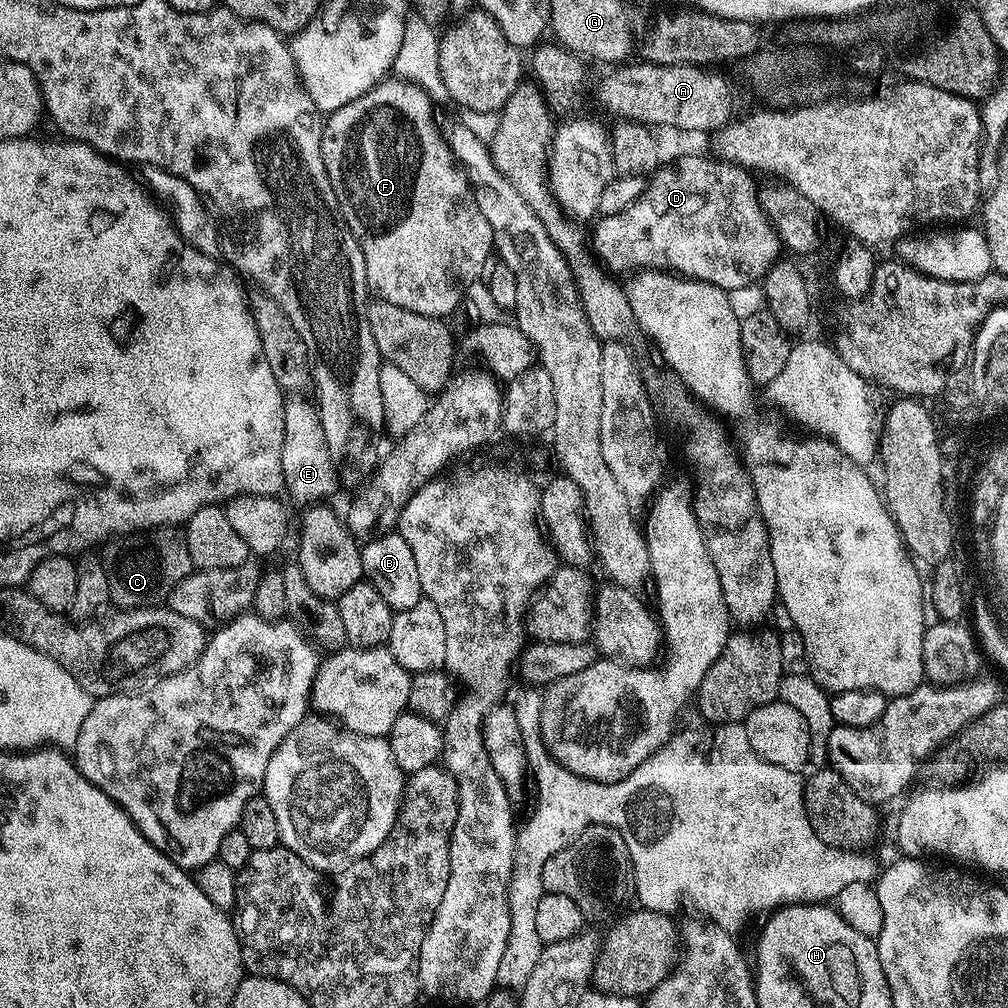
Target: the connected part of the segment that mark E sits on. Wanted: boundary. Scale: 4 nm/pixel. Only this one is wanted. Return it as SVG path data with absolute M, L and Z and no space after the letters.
M292 398L284 405L284 441L282 442L282 470L284 471L284 487L283 491L288 492L287 499L293 500L296 504L304 504L303 506L316 506L327 496L332 496L338 489L338 465L332 459L330 450L326 446L326 434L322 430L322 422L320 421L320 413L314 407L311 399L308 398Z

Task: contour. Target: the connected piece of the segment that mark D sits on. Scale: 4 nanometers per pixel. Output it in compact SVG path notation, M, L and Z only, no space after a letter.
M684 156L681 160L674 161L673 164L665 163L652 173L647 181L644 193L633 204L626 206L626 210L622 210L618 214L600 216L595 221L595 224L597 223L596 233L594 231L591 233L590 244L605 269L611 270L613 273L622 272L626 268L632 268L628 270L667 270L673 274L686 276L689 280L701 280L707 284L713 284L724 289L729 294L735 294L739 288L750 287L755 280L756 283L763 281L765 274L769 272L772 265L781 259L782 245L780 235L776 232L776 227L769 214L767 216L764 213L764 208L760 205L759 198L756 197L756 184L751 180L753 177L750 175L749 169L740 168L736 164L729 164L719 158L711 159L707 160L704 156Z

